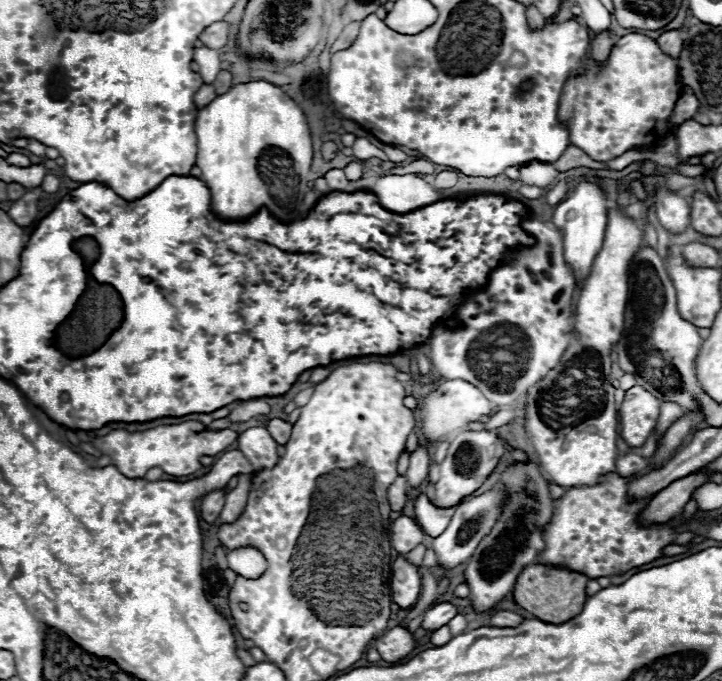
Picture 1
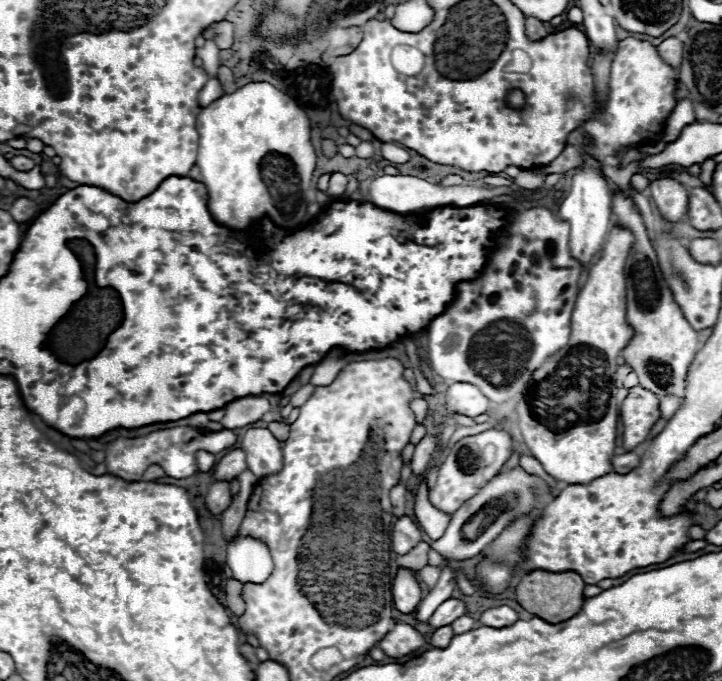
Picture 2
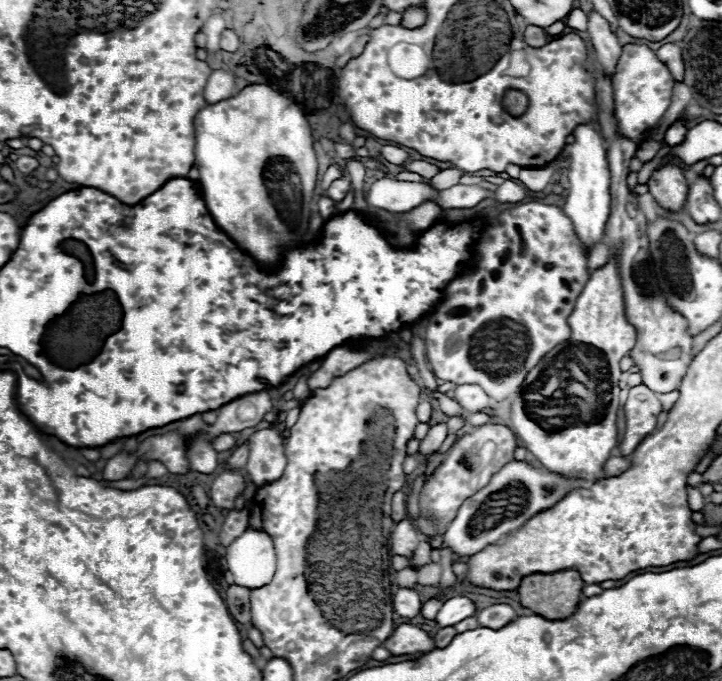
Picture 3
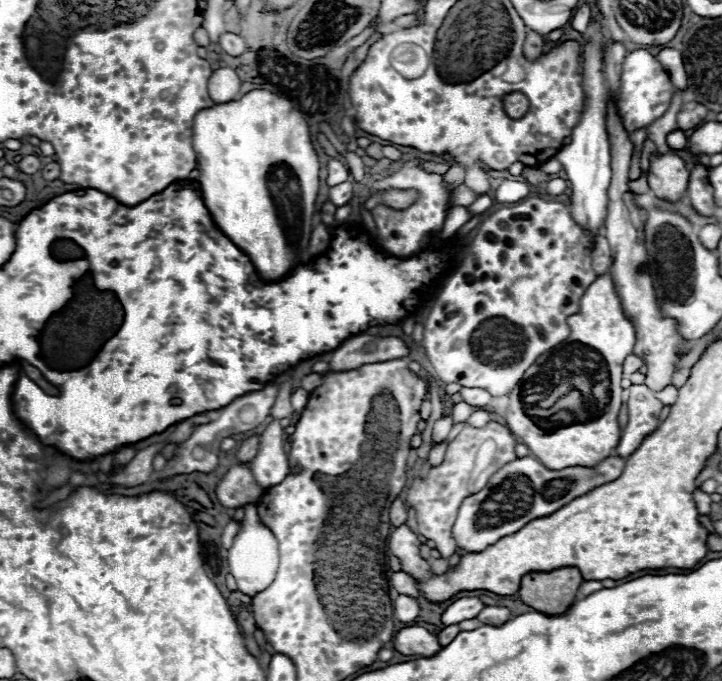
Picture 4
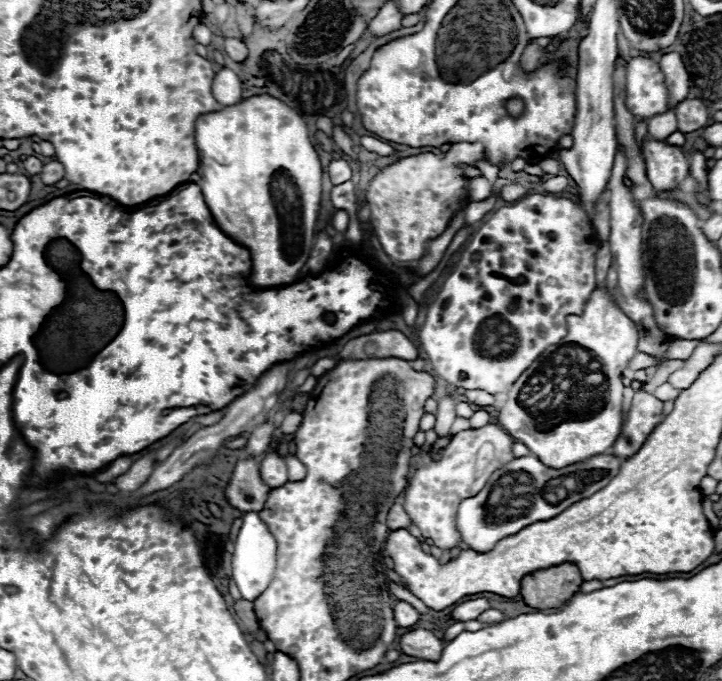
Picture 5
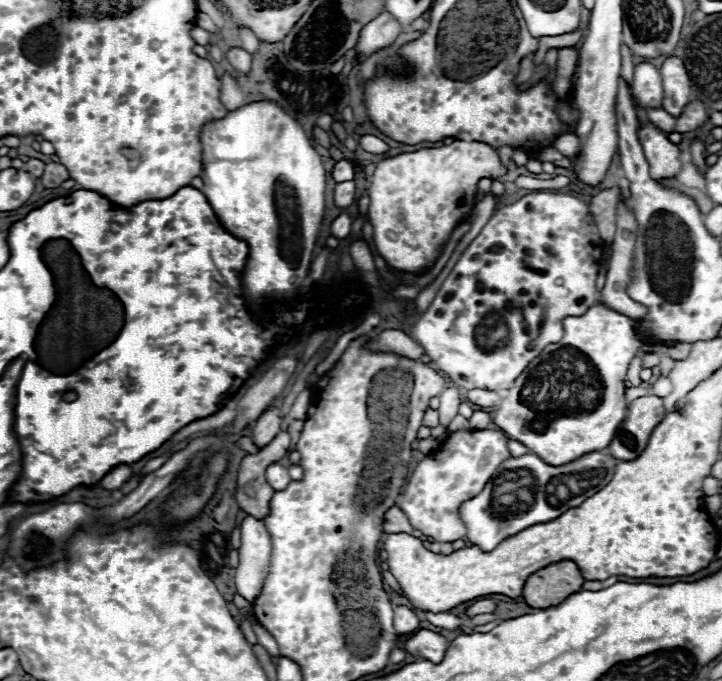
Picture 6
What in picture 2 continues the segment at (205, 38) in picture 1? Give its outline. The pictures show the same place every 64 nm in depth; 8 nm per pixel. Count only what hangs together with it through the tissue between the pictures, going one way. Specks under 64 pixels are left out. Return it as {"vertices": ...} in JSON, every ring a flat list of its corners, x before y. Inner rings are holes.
{"vertices":[[222,20,220,26,216,28,216,44,220,50,226,50,226,48,232,48,234,44,234,28,230,22]]}

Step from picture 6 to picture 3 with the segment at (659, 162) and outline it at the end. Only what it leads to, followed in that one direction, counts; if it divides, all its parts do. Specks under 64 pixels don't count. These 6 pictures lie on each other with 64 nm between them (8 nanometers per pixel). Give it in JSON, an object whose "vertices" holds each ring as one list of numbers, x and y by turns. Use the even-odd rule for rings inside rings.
{"vertices":[[664,162,660,164,650,180,648,180,648,188,650,194,654,196,654,200,666,208,666,210,682,210,686,196,688,196,688,184,686,184,686,176,684,170,676,164,676,162]]}

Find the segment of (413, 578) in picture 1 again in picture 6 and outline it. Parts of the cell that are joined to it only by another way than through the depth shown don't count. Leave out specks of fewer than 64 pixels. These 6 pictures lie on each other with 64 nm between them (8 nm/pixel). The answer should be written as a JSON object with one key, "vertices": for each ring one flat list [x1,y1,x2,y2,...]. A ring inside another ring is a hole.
{"vertices":[[398,606,394,610,394,628,398,634,410,634,418,628,420,620,416,616,414,610,410,610,408,606]]}

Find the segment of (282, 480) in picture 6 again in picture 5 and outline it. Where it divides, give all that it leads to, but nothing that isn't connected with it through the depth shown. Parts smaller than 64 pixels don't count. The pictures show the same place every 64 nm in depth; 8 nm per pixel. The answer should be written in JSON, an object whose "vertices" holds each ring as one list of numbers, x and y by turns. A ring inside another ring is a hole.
{"vertices":[[268,454,268,456,262,460,260,476,262,476,262,480,264,480,270,488,284,486,284,484,288,482,286,462,284,462,278,454]]}

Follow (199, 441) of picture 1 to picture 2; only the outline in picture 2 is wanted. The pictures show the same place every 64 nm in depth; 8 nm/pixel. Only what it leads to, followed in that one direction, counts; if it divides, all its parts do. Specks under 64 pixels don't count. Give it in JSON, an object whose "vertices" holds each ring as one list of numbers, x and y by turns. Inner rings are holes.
{"vertices":[[178,426,178,428,168,428,168,430,156,430,142,438,132,438,132,440,118,438,116,442,106,446,106,466,110,474,124,480,140,480,144,470,150,464,160,464,164,472,172,478,188,478,196,472,196,462,194,462,196,450,208,450,212,454,218,454,224,448,230,448,232,444,236,444,236,434,232,430,208,432,204,428]]}

